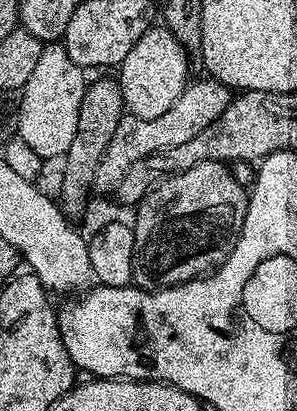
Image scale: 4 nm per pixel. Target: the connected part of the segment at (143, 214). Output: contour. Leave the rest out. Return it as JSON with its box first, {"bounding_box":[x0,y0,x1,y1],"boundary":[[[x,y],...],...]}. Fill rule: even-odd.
{"bounding_box":[132,161,249,291],"boundary":[[[208,161],[207,163],[199,163],[195,167],[191,167],[182,173],[174,173],[162,180],[160,183],[154,184],[149,192],[141,198],[136,206],[137,221],[132,222],[133,234],[135,235],[135,251],[133,252],[133,285],[142,291],[164,291],[172,287],[172,285],[182,285],[184,281],[195,281],[198,277],[208,274],[210,271],[221,265],[229,258],[229,253],[235,247],[235,243],[241,234],[241,228],[245,222],[247,215],[247,207],[249,206],[249,194],[246,186],[241,186],[237,182],[237,177],[232,173],[230,166],[223,161]],[[201,252],[203,256],[198,261],[185,262],[185,256],[188,253]]]}

